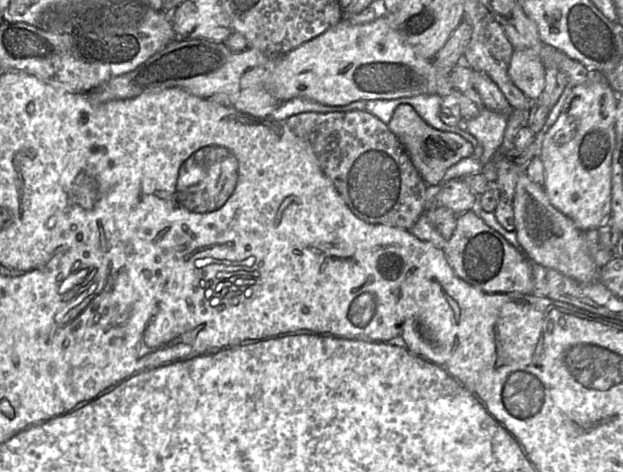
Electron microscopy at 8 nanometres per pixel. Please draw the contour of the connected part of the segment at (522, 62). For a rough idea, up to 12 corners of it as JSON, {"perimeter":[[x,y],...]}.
{"perimeter":[[514,49],[508,73],[531,101],[546,69],[535,50]]}

